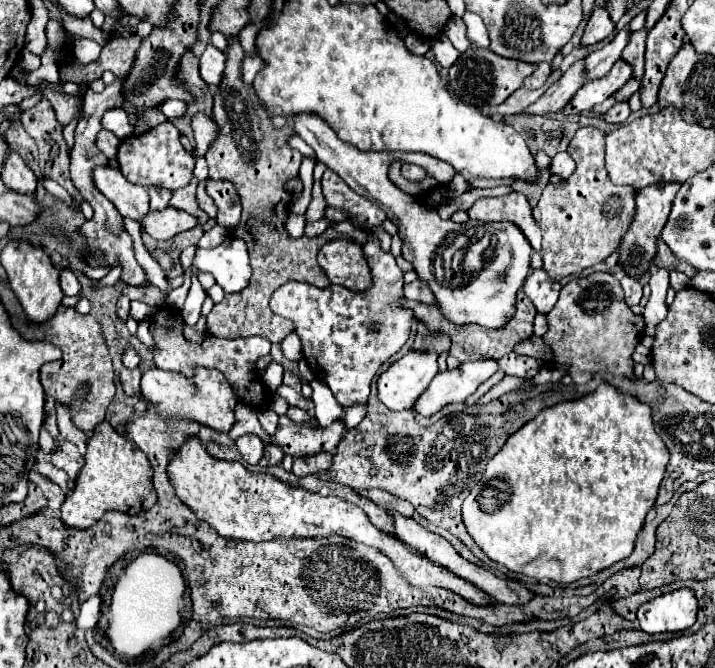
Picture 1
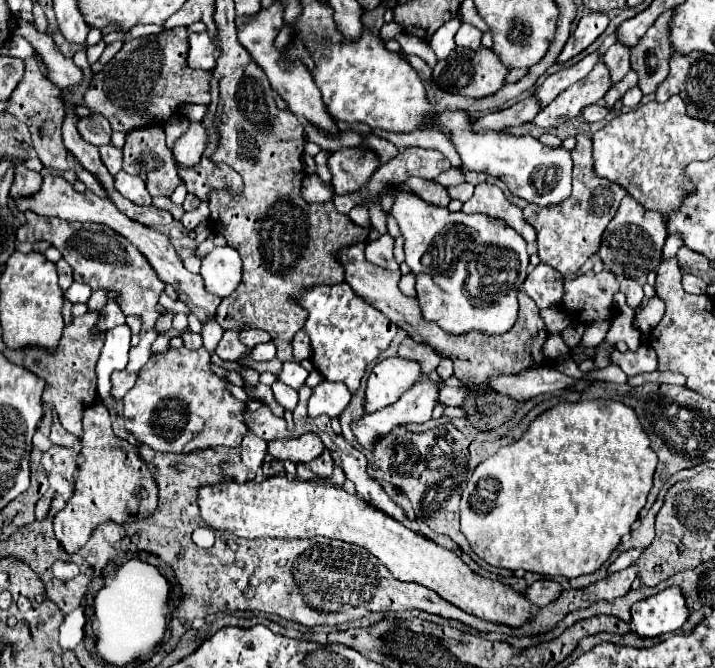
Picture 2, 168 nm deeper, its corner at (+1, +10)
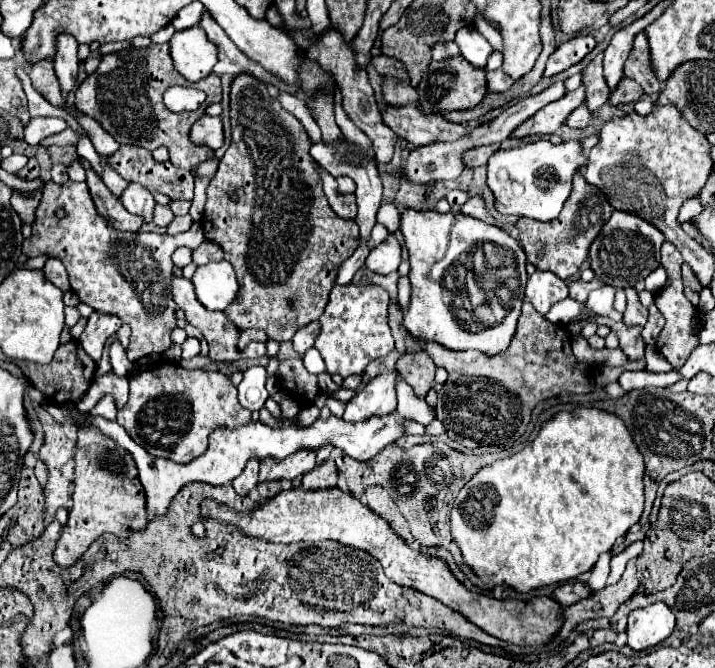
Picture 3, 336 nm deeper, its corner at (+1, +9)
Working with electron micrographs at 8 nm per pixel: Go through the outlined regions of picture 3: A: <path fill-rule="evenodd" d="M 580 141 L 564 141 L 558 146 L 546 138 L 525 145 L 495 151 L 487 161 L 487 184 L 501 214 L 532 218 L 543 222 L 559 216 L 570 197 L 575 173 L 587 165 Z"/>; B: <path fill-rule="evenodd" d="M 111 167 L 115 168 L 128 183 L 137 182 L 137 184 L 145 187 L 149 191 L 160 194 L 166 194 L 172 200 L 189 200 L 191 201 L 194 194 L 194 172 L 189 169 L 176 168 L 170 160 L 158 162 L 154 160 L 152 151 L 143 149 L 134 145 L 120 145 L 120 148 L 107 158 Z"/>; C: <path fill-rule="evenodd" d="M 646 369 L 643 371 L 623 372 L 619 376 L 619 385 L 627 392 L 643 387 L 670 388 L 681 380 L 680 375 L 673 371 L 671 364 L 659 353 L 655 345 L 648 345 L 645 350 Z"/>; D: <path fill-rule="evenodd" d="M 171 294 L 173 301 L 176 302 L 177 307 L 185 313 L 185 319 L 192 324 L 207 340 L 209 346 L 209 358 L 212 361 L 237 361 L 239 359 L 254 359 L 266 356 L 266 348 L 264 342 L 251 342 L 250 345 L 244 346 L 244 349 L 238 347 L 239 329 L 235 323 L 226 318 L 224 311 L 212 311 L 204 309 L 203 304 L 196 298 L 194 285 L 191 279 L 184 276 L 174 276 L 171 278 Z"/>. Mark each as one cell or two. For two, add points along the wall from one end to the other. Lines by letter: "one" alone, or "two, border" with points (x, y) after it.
A: one
B: one
C: two, border (646, 368), (648, 371), (654, 372), (672, 371)
D: one

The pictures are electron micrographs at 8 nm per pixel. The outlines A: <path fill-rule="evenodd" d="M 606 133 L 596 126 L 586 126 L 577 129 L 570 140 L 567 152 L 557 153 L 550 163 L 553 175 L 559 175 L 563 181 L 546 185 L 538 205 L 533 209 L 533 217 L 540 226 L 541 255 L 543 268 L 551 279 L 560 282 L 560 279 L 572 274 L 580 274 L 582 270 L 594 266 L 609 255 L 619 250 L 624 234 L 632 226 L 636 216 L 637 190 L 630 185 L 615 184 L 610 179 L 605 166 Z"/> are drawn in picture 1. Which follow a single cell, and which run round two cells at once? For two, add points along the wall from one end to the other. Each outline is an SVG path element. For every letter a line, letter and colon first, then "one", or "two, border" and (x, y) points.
A: two, border (568, 152), (574, 161), (574, 170), (570, 176), (563, 180)

